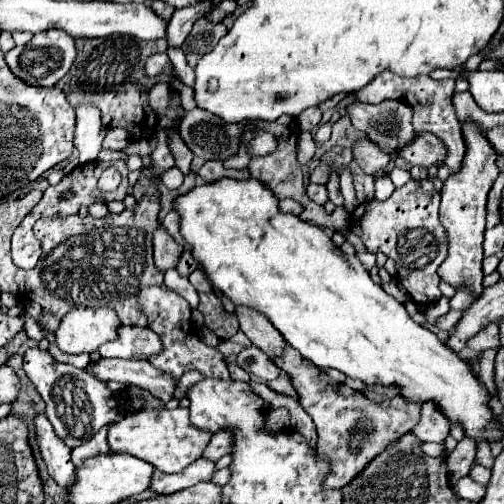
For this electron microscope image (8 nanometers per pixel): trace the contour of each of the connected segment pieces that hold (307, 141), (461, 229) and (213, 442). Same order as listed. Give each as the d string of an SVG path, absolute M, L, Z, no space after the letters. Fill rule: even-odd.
M301 132L299 136L299 144L297 144L297 162L303 168L305 164L309 164L315 156L315 140L311 136L311 132Z
M463 124L463 134L467 142L467 156L463 160L463 170L457 174L449 176L449 180L443 184L441 190L441 224L447 230L449 236L449 256L447 260L439 266L439 276L453 288L465 286L473 298L477 300L483 292L483 270L481 270L481 260L483 260L483 232L485 232L485 206L487 206L487 192L491 190L491 184L495 182L499 168L495 164L497 154L475 128L475 124Z
M219 430L215 432L215 436L209 440L207 448L203 450L201 458L207 458L211 462L217 462L221 456L231 452L231 432L227 430Z

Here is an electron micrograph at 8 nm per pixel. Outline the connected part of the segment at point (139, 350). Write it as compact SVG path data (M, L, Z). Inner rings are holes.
M119 326L117 338L99 346L103 358L135 358L147 360L151 354L161 352L161 340L149 328L131 328Z

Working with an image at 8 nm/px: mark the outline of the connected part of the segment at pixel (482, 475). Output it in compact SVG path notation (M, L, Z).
M473 466L471 472L469 472L469 476L471 476L475 482L487 486L487 484L489 484L489 476L491 476L491 470L489 470L489 468L483 468L483 466Z

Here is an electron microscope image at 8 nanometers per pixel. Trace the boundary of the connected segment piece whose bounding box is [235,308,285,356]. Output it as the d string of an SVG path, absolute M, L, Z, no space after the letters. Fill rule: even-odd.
M235 308L235 316L239 320L239 330L251 340L251 344L261 348L267 356L277 356L283 352L283 336L263 314L251 308Z

